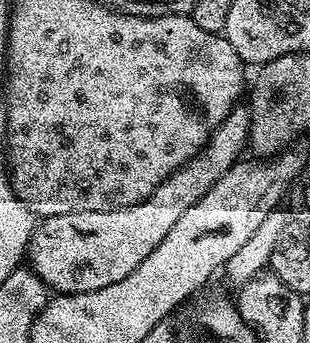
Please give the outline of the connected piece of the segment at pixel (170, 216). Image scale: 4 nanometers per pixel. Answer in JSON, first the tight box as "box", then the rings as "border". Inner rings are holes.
{"box":[27,107,252,294],"border":[[[247,107],[232,108],[230,114],[226,114],[226,118],[222,118],[222,122],[214,130],[214,134],[210,134],[210,138],[204,143],[198,155],[187,160],[177,172],[169,174],[156,187],[154,194],[150,194],[134,206],[115,208],[106,212],[71,212],[70,214],[43,217],[37,223],[28,242],[27,267],[31,268],[34,274],[38,274],[38,278],[42,278],[42,282],[47,288],[56,294],[102,290],[114,282],[122,282],[122,278],[126,278],[126,274],[134,274],[134,270],[138,270],[138,266],[142,266],[143,260],[154,251],[154,246],[158,246],[158,242],[162,242],[162,238],[166,238],[166,234],[170,234],[170,229],[177,224],[178,218],[182,218],[182,214],[186,214],[186,210],[190,210],[190,206],[194,206],[194,202],[201,200],[210,190],[210,186],[214,182],[218,182],[218,178],[222,178],[222,174],[226,174],[226,170],[230,170],[230,166],[241,159],[243,152],[240,151],[245,151],[248,142],[251,117],[252,113]]]}

